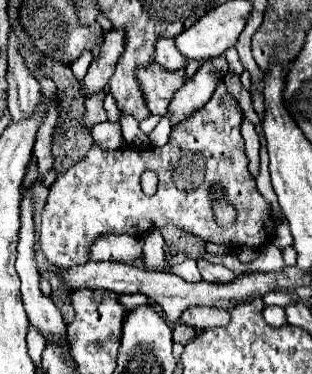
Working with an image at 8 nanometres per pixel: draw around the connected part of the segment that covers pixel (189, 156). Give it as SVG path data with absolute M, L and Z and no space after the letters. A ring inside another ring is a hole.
M220 84L202 110L190 114L184 122L172 128L168 144L162 148L132 148L124 146L118 150L102 150L100 146L92 146L86 158L78 160L74 166L60 174L56 182L50 186L50 196L42 210L42 226L40 226L40 250L44 252L46 260L58 268L70 268L88 262L88 246L100 234L130 234L142 236L152 228L162 228L166 224L174 224L182 230L188 230L200 236L206 242L222 244L222 246L248 246L260 250L266 246L282 224L282 218L274 214L272 206L264 200L264 196L256 188L256 180L248 170L246 152L244 152L244 138L240 134L242 124L242 110L238 102L226 92L226 86ZM144 170L154 170L158 174L158 190L154 196L146 196L140 188L140 174ZM222 186L224 198L236 208L236 222L234 226L222 228L214 216L214 194L212 188Z

